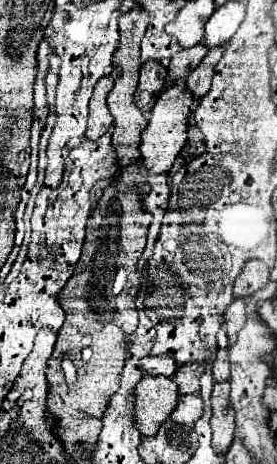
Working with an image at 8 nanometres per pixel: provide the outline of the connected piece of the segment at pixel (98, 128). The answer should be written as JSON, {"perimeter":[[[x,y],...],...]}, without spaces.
{"perimeter":[[[106,76],[106,78],[100,78],[94,88],[94,94],[90,98],[90,116],[88,116],[88,130],[86,130],[86,136],[90,140],[98,140],[114,122],[106,102],[112,86],[114,86],[114,80]]]}

